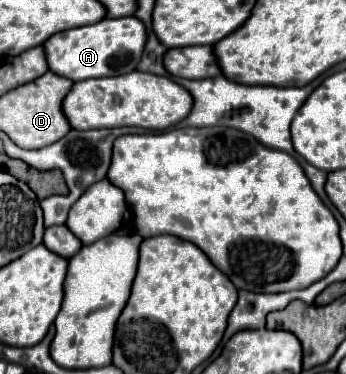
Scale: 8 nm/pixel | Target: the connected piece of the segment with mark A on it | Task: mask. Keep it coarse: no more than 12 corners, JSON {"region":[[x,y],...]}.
{"region":[[133,16],[59,32],[49,70],[73,82],[129,74],[145,24]]}

